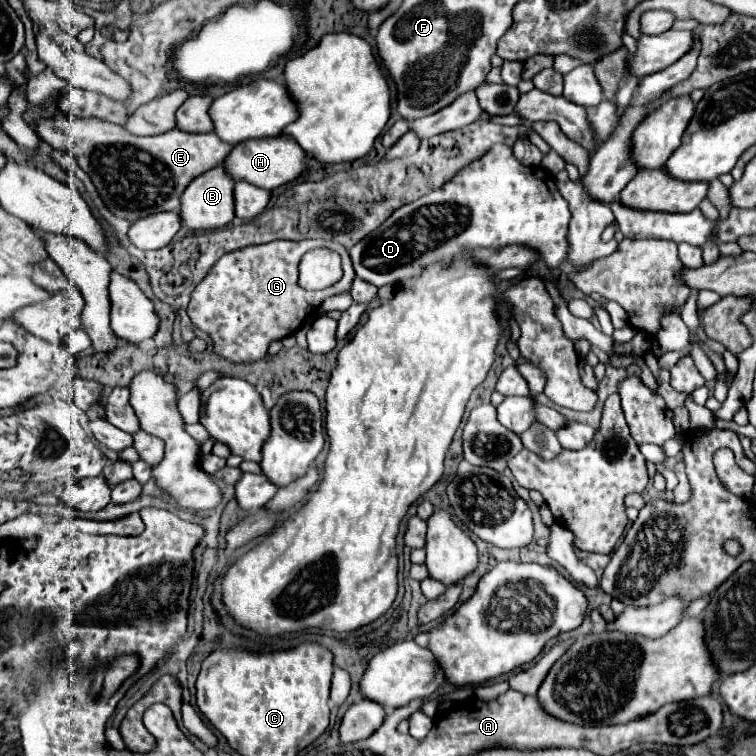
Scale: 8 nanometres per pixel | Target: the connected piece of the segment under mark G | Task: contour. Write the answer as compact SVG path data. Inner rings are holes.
M275 240L275 242L269 242L269 244L247 246L247 248L241 248L241 250L225 254L211 268L207 278L201 284L197 284L197 288L193 290L187 314L189 314L191 322L199 330L203 330L203 332L207 332L211 336L215 354L219 354L219 356L223 356L225 360L231 360L231 362L257 362L257 360L265 358L269 342L281 340L281 338L293 334L307 320L307 316L321 306L321 302L327 296L341 294L341 292L349 290L353 278L355 278L355 272L353 272L353 264L349 260L349 252L337 242L325 242L325 240L299 240L299 242ZM321 246L331 248L331 250L335 250L341 256L341 260L343 260L343 276L331 288L325 288L321 292L307 292L307 290L303 290L297 284L299 262L301 262L303 254L307 254L313 248L321 248Z

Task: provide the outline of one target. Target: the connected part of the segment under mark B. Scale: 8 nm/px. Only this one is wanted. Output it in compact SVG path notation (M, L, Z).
M221 166L197 176L197 180L193 180L193 184L189 184L189 188L185 188L185 196L181 196L179 218L181 218L183 226L191 232L217 230L217 228L227 226L235 218L233 180L231 180L231 176Z

